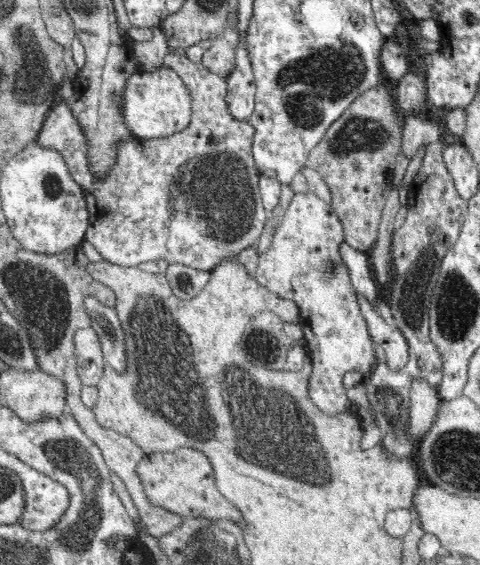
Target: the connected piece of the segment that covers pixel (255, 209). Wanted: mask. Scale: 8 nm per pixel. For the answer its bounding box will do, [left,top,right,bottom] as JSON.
[36,53,268,272]

